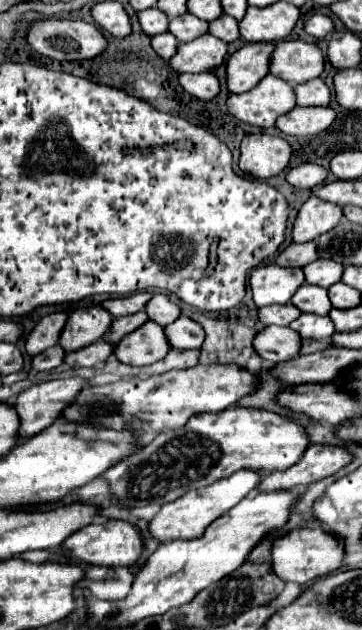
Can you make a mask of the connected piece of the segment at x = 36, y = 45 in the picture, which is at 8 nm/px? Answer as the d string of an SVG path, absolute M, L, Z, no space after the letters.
M44 21L28 31L28 43L34 51L58 61L82 61L100 55L108 41L86 21Z

